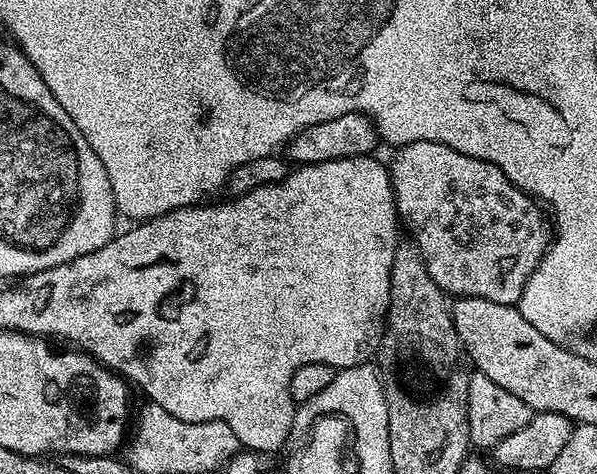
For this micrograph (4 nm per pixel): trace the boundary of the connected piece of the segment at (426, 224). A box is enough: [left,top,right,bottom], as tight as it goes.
[388,141,550,305]

